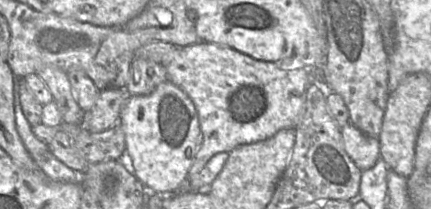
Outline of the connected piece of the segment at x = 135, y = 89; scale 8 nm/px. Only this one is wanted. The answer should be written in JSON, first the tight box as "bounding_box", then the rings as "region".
{"bounding_box":[126,58,168,96],"region":[[[135,58],[130,67],[126,91],[129,96],[148,95],[166,80],[168,77],[163,64]]]}

